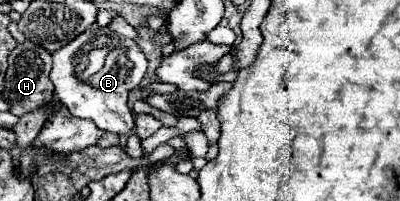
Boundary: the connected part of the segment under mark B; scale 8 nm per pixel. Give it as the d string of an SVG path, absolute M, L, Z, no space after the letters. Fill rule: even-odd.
M91 27L53 53L51 81L57 99L71 111L71 115L91 119L99 129L123 135L131 133L135 127L133 115L127 107L127 95L131 89L139 87L145 71L147 59L135 41L111 29ZM97 47L101 47L101 51L95 51Z

